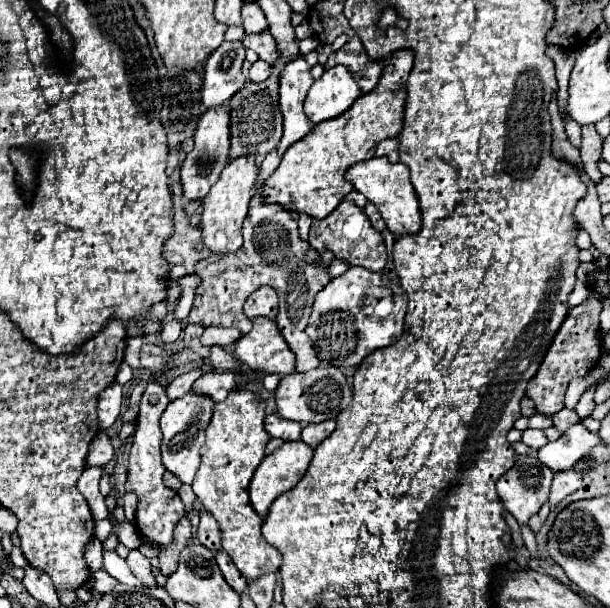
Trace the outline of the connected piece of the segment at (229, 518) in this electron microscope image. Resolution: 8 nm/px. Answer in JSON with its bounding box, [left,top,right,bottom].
[192,389,282,581]

